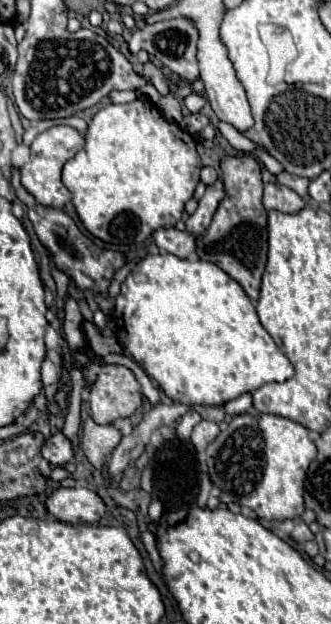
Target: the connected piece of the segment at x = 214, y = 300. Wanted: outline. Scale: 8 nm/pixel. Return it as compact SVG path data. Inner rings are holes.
M171 253L165 255L149 255L145 257L129 275L127 279L121 283L121 293L115 299L115 313L113 313L113 321L117 325L117 339L125 345L125 351L139 363L143 365L143 369L147 371L147 375L151 379L155 379L159 383L159 387L165 391L165 395L175 401L175 403L183 403L183 405L223 405L235 397L239 397L241 393L251 393L255 389L259 389L265 383L271 381L287 381L293 375L293 365L291 361L283 355L283 351L275 345L275 341L271 339L271 335L263 329L263 325L259 323L257 311L251 303L251 299L247 297L247 293L243 291L243 287L231 279L223 269L219 269L215 263L209 261L189 261L189 259L179 259Z

